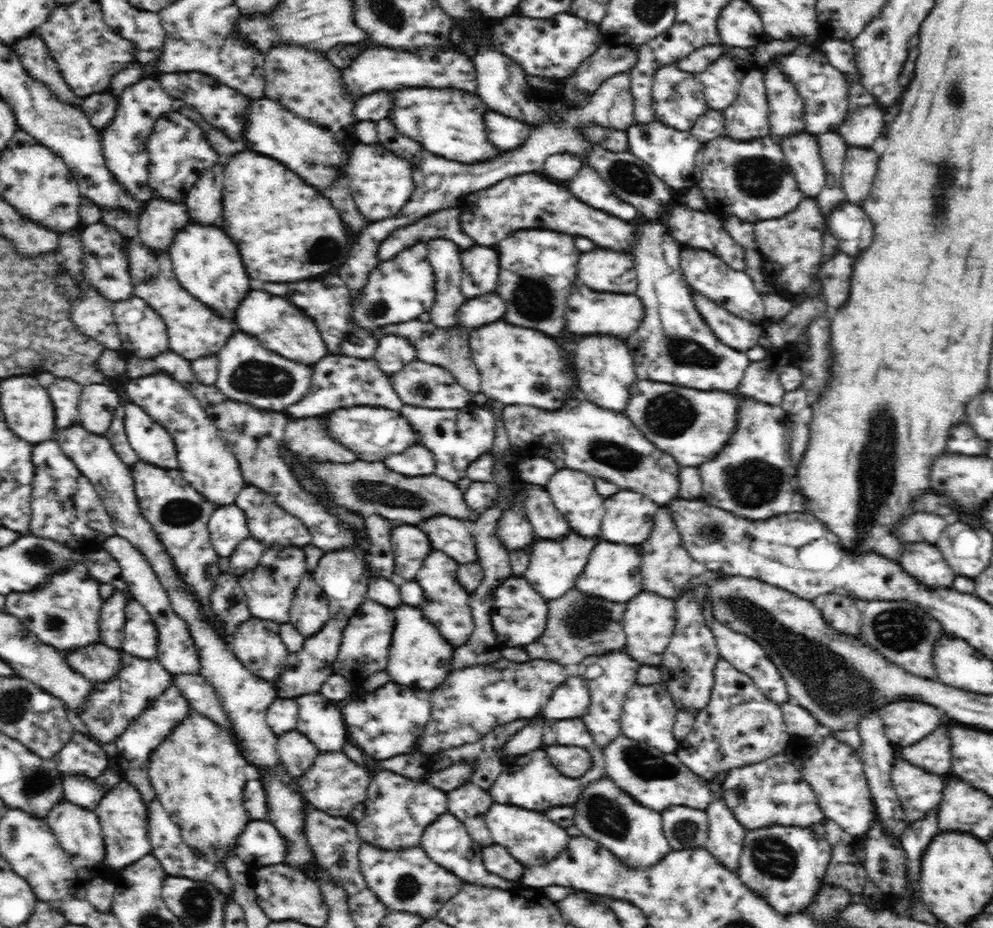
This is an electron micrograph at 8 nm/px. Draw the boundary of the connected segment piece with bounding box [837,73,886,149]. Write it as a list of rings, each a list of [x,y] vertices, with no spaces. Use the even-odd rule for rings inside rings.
[[[844,73],[848,85],[846,117],[837,130],[849,147],[869,148],[886,130],[886,116],[876,99],[855,76]]]

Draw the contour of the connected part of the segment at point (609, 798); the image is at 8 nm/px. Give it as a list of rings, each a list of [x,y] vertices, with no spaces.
[[[606,774],[582,790],[581,797],[572,807],[574,825],[581,834],[600,842],[618,858],[624,858],[621,861],[632,868],[650,868],[660,858],[674,851],[663,833],[661,813],[646,809],[638,801],[634,801]]]

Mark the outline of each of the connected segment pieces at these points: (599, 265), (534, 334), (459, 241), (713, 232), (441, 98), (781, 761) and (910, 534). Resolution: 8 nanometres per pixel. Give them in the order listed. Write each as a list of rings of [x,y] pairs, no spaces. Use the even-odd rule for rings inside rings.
[[[612,250],[584,252],[578,260],[578,278],[593,291],[634,295],[637,289],[634,256]]]
[[[494,322],[468,332],[470,357],[481,378],[481,392],[505,406],[534,406],[541,410],[557,410],[569,398],[577,374],[562,357],[560,345],[554,337],[530,328],[510,326],[508,322]]]
[[[459,205],[442,208],[428,216],[416,220],[408,226],[398,228],[396,232],[386,238],[378,251],[380,260],[390,260],[398,252],[411,247],[416,243],[426,243],[430,239],[448,239],[455,242],[461,249],[470,248],[475,242],[460,231]]]
[[[683,202],[674,203],[670,216],[668,216],[670,224],[667,228],[670,236],[684,248],[707,250],[719,257],[729,268],[744,271],[746,267],[744,249],[729,235],[722,222],[718,220],[718,216],[714,214],[718,213],[688,208],[688,205]]]
[[[410,86],[406,89],[390,91],[392,99],[394,99],[394,108],[390,110],[386,119],[390,119],[391,124],[399,134],[418,142],[427,152],[435,156],[458,163],[474,165],[492,160],[492,158],[500,155],[500,150],[496,150],[490,144],[490,139],[486,138],[484,114],[488,107],[485,102],[482,102],[481,98],[478,98],[477,94],[459,88],[449,88],[449,86],[448,88],[422,86],[422,88],[424,90],[420,90],[420,87],[413,88],[413,86]]]
[[[783,753],[774,754],[753,765],[729,770],[722,779],[721,796],[738,823],[749,830],[774,824],[806,827],[825,819],[810,783],[802,778],[798,766],[791,763]]]
[[[914,514],[914,518],[910,518],[906,526],[902,526],[902,538],[906,540],[906,543],[930,542],[936,544],[946,526],[948,522],[936,514]]]

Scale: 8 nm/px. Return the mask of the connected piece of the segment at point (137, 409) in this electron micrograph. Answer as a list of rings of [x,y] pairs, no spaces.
[[[136,404],[125,406],[124,430],[130,446],[138,455],[138,460],[152,462],[157,467],[178,468],[174,439],[140,406]]]

